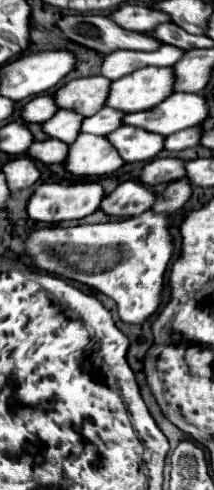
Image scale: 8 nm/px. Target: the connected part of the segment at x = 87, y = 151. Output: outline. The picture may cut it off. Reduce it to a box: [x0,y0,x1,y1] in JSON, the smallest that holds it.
[66,134,126,176]

